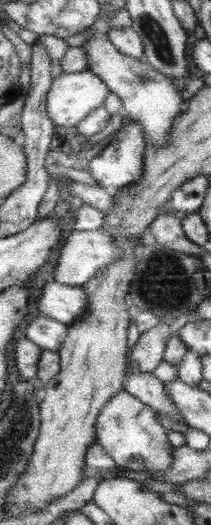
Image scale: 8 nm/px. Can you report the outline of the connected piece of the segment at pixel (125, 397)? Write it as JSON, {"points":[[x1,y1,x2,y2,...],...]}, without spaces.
{"points":[[127,391,115,392,95,418,95,442,101,446,118,468,133,472,161,472,171,466,173,446,167,441,165,427,155,419,155,411]]}

